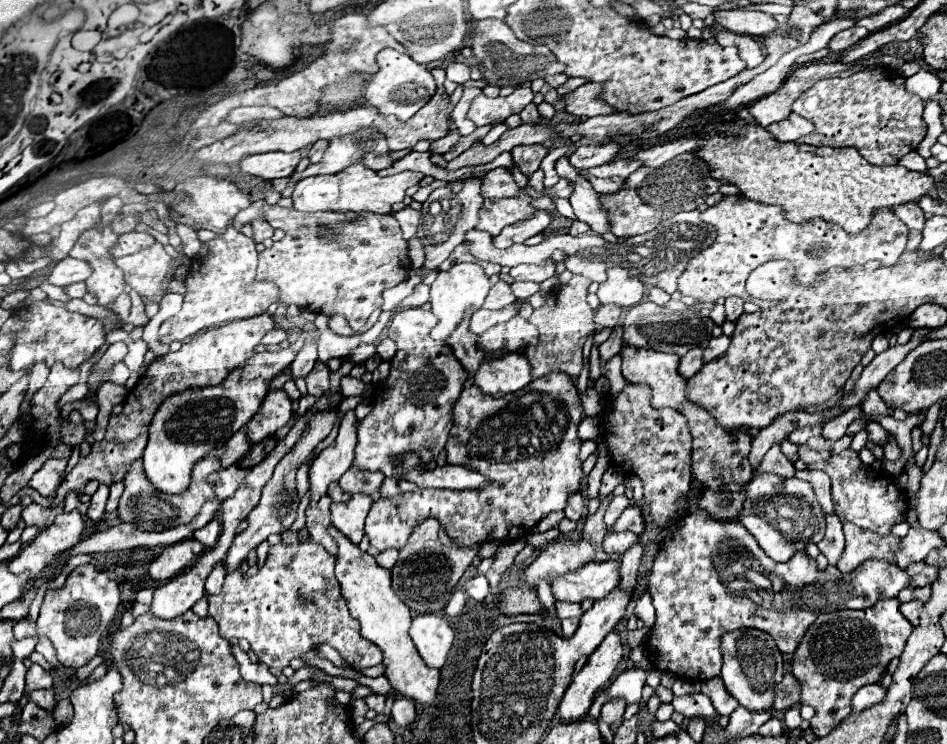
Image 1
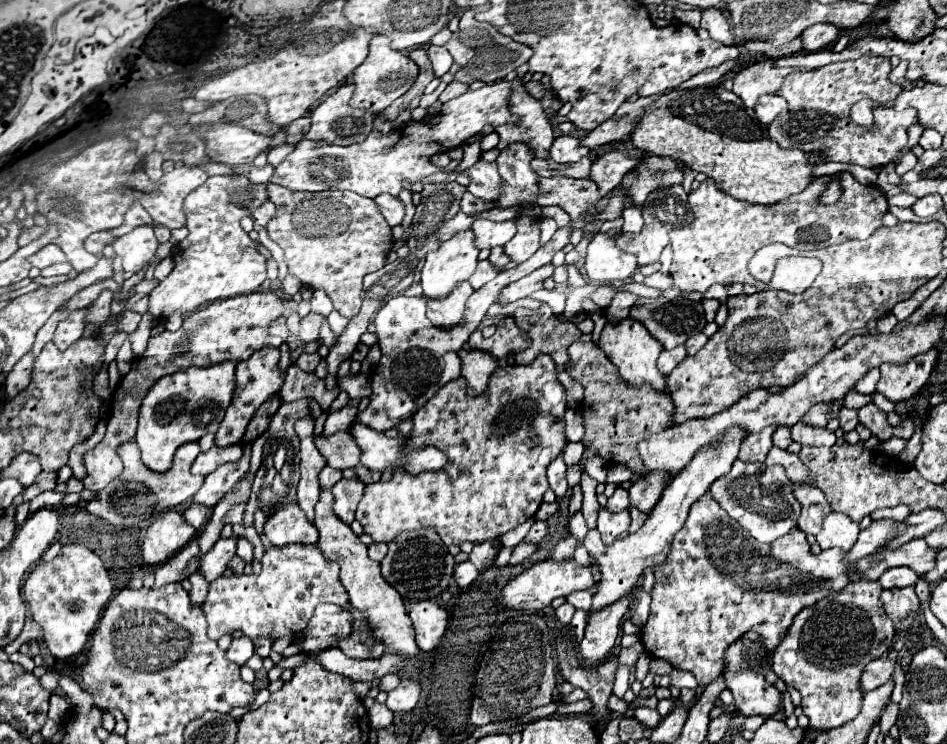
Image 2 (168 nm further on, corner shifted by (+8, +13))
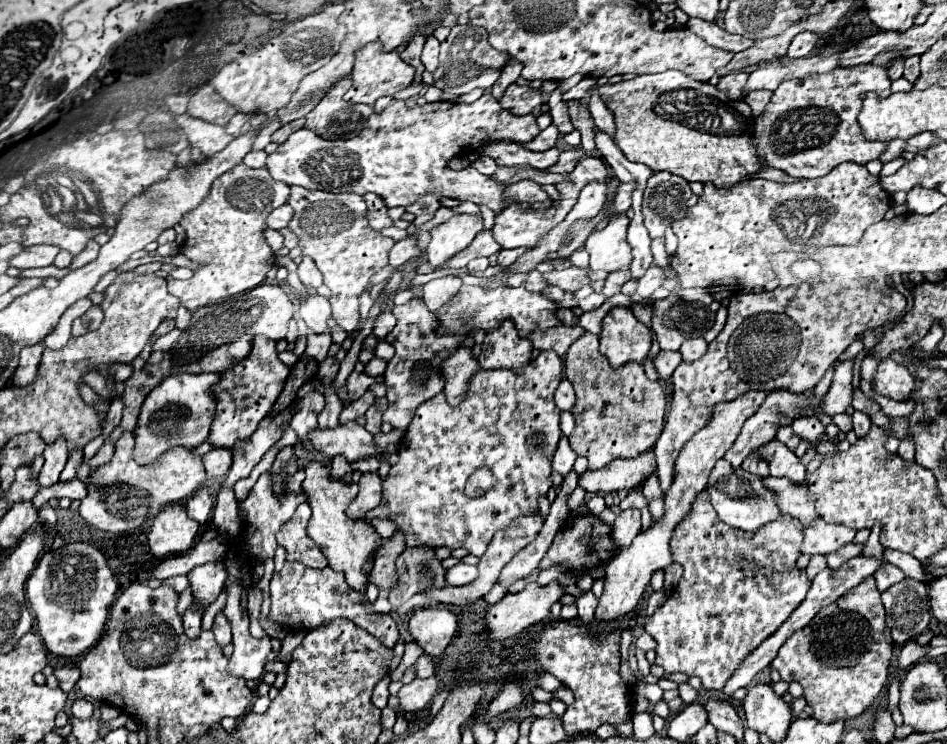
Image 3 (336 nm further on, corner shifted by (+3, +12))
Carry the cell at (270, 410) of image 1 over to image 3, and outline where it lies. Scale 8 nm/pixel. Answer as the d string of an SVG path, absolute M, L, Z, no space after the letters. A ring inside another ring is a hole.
M255 338L249 358L245 358L245 362L237 362L233 370L225 370L213 388L213 394L217 396L217 414L207 440L215 448L233 448L237 440L249 438L257 424L271 412L287 376L289 366L277 358L275 342L269 342L269 338Z

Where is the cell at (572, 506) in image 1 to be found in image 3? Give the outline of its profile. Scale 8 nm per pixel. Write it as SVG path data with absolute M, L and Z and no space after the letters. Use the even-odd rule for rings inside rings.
M563 436L563 438L559 440L557 452L555 452L555 456L553 456L553 470L561 472L561 474L565 476L565 474L573 468L575 458L577 458L577 454L573 454L573 450L571 450L571 446L569 446L567 436Z

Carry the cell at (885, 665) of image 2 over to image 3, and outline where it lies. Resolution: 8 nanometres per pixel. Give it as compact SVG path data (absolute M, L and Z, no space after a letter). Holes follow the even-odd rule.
M909 640L899 654L899 668L903 670L903 668L909 668L911 664L921 662L927 656L927 650L929 650L929 646L921 646L915 640Z

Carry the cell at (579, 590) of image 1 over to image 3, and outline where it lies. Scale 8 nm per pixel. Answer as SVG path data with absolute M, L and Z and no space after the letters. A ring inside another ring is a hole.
M529 580L525 590L519 594L505 594L495 606L489 606L485 614L485 628L489 632L489 640L505 640L513 638L519 632L523 632L527 626L539 624L549 616L549 608L563 596L565 592L559 588L557 582L551 582L549 586L537 586L537 582Z

